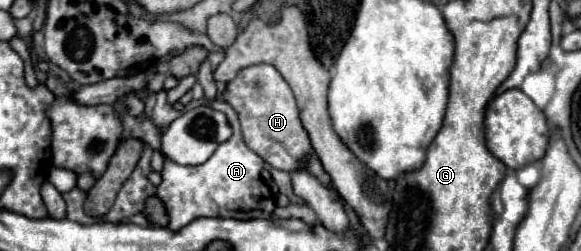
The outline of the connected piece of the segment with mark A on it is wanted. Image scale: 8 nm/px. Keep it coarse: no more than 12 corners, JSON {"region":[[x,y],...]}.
{"region":[[235,110],[234,141],[202,165],[164,161],[156,195],[168,227],[198,217],[318,217],[278,207],[262,183],[264,159],[246,147]]}

